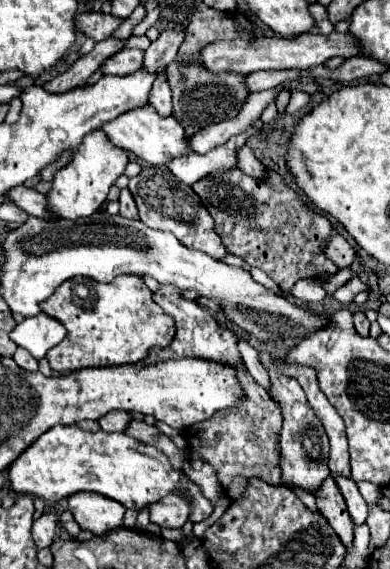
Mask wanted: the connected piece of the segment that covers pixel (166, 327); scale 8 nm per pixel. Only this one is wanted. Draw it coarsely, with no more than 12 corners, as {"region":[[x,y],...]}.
{"region":[[137,275],[67,279],[41,303],[57,373],[135,365],[175,337]]}

